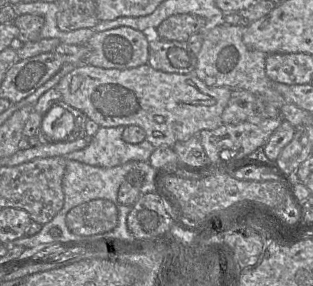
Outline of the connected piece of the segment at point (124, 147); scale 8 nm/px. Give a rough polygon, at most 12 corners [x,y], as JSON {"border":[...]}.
{"border":[[100,127],[85,148],[64,157],[101,168],[149,162],[147,139],[125,142],[124,128]]}

